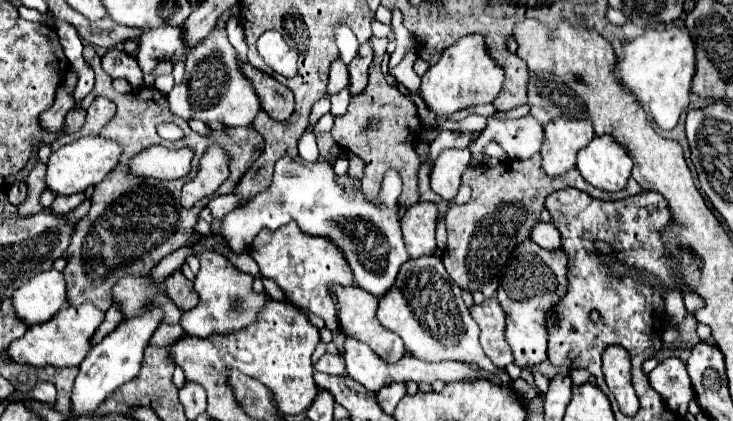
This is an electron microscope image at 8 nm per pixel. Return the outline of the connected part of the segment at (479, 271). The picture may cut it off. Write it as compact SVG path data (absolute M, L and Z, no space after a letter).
M539 154L531 156L529 160L509 160L497 166L487 164L469 166L461 180L463 184L471 186L471 198L465 204L451 206L447 212L445 224L449 240L443 252L443 260L457 262L447 264L445 268L451 280L459 284L461 290L467 292L481 290L485 298L497 292L501 280L501 268L505 266L515 246L521 244L525 238L529 238L529 230L535 222L539 222L539 214L545 208L545 198L549 194L569 186L587 190L587 194L591 196L595 196L595 192L599 194L599 190L593 190L593 186L583 180L577 168L557 178L545 176L545 172L541 170Z

